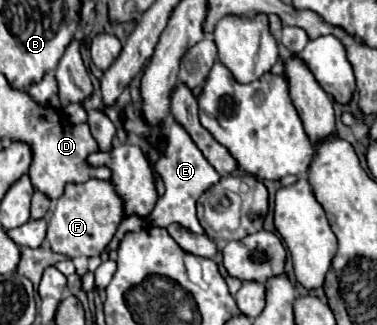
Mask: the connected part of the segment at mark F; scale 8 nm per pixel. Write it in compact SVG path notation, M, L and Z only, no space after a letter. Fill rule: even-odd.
M88 180L84 184L68 184L62 198L58 198L46 230L46 242L50 244L52 252L64 254L68 258L80 256L100 256L106 246L112 242L118 224L124 218L122 202L112 186L106 180Z

